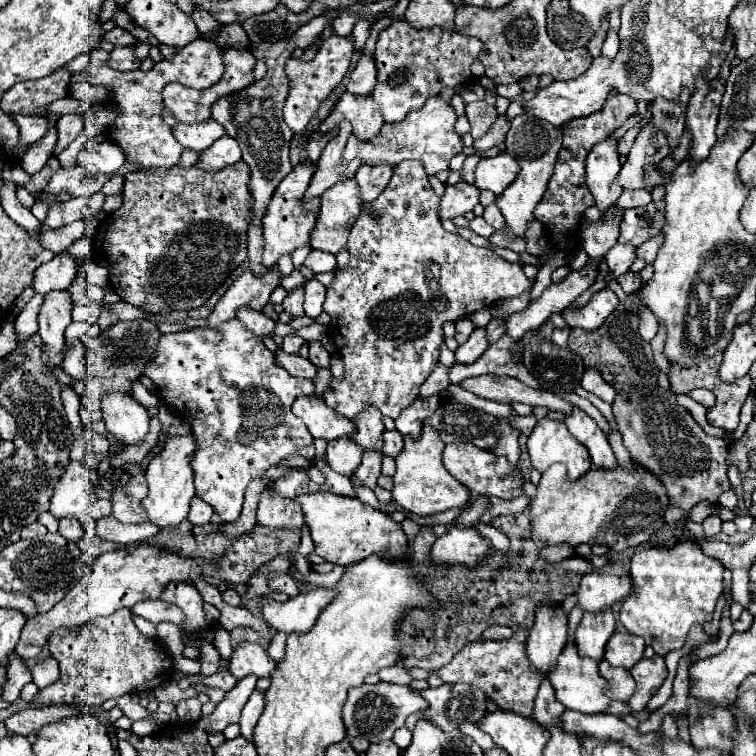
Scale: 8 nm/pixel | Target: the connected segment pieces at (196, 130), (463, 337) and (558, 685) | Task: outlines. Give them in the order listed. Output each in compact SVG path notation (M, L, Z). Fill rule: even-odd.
M214 120L202 122L202 124L194 124L194 126L186 126L186 124L176 124L172 128L174 138L188 150L194 152L202 152L208 146L214 144L214 140L218 140L220 136L224 136L222 126L218 126Z
M470 318L458 320L458 322L456 322L456 336L454 336L454 338L458 340L458 344L464 344L464 342L470 338L472 330L474 330L474 324L470 322Z
M570 638L568 644L564 646L562 654L558 656L558 664L554 668L550 668L548 672L548 680L554 686L556 698L560 700L560 704L564 704L568 710L578 710L584 714L598 714L604 712L610 704L610 698L606 696L604 688L608 686L606 680L598 674L598 662L590 660L590 658L582 658L578 654L576 642Z

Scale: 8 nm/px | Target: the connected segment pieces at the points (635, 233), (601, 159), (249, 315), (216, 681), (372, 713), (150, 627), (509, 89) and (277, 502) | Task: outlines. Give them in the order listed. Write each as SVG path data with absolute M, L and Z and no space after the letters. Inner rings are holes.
M652 200L644 208L626 210L624 212L624 220L620 224L620 238L618 238L618 242L640 246L650 236L656 236L658 232L662 232L664 206L666 206L664 200L660 200L660 202Z
M606 138L598 142L586 160L586 184L590 186L592 196L596 198L596 208L606 210L616 204L622 194L622 186L618 184L618 142L614 138Z
M250 306L238 308L238 318L240 318L240 320L244 322L244 326L250 328L250 330L254 332L254 336L258 336L258 338L268 336L268 334L274 330L274 326L276 326L276 322L270 320L262 310L254 310L254 308L250 308Z
M220 670L220 672L216 672L216 674L206 677L190 675L189 681L192 685L202 684L210 688L220 688L220 690L224 690L224 692L230 692L230 690L234 688L234 684L236 684L236 678L234 678L228 670Z
M378 682L372 686L362 684L348 692L348 700L344 704L344 724L348 736L364 736L370 742L380 742L380 740L390 740L394 730L402 728L410 714L426 708L428 708L426 700L420 696L418 690L412 690L410 686L400 686L390 682Z
M132 614L132 620L142 634L146 634L146 636L150 636L150 638L156 636L156 626L154 626L152 622L148 622L148 620L144 620L144 618L136 616L136 614Z
M508 84L508 86L498 86L496 92L512 102L514 98L518 98L522 94L522 88L520 88L520 84Z
M264 488L258 502L258 522L270 528L302 528L304 514L296 500L278 496L274 488Z

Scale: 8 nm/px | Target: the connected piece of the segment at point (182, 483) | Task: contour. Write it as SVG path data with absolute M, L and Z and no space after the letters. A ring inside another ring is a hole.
M192 434L188 436L172 436L166 440L164 450L152 458L152 462L146 468L146 480L148 480L148 496L142 500L142 506L146 508L148 520L160 528L176 526L188 516L188 504L194 496L194 480L192 480L192 458L196 452L196 438Z

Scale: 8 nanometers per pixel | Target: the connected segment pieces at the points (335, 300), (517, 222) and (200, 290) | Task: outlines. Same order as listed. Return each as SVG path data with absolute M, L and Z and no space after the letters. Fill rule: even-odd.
M404 160L394 168L394 176L382 196L366 204L364 214L358 216L348 236L350 262L346 268L334 272L334 282L324 302L324 312L332 318L328 336L344 362L344 376L330 380L324 400L350 420L354 420L366 404L376 406L392 420L398 418L398 414L418 398L420 386L438 364L444 322L456 322L496 300L514 298L532 288L532 282L522 272L522 264L506 262L492 250L476 248L462 236L446 232L436 212L438 206L440 198L432 190L422 162ZM370 212L380 212L380 218L372 218Z
M518 116L512 120L510 132L506 136L506 152L510 152L518 160L522 172L496 198L496 206L504 214L506 226L512 228L516 238L522 238L526 228L528 228L528 222L534 220L532 210L536 208L536 204L542 200L542 196L546 192L546 186L548 186L548 180L552 176L554 162L556 162L560 148L562 148L562 128L552 126L552 124L542 122L538 118L532 118L532 116Z
M242 160L232 164L230 168L224 168L222 172L202 172L196 166L190 166L188 170L174 166L174 168L142 168L142 170L136 170L132 174L126 174L126 182L124 182L124 190L122 190L124 204L116 212L106 214L102 224L98 224L96 236L94 236L94 240L96 240L94 254L90 258L96 264L108 268L110 286L122 298L122 302L128 302L128 304L138 306L138 308L152 312L152 314L168 314L174 310L188 312L188 310L200 308L214 294L214 290L218 286L222 286L224 280L246 260L246 232L248 232L250 208L252 208L252 196L248 192L248 182L250 182L250 172Z

